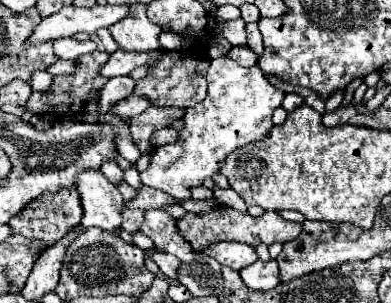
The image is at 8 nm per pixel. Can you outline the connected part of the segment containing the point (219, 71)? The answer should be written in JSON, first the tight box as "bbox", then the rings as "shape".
{"bbox":[140,58,284,200],"shape":[[[214,58],[208,74],[208,96],[186,110],[184,128],[172,146],[158,146],[152,152],[152,164],[140,172],[144,186],[172,194],[174,198],[188,200],[190,188],[202,186],[204,178],[218,172],[220,162],[238,146],[264,138],[272,128],[272,112],[282,104],[284,92],[274,88],[258,70],[258,66],[244,68],[230,58]]]}

